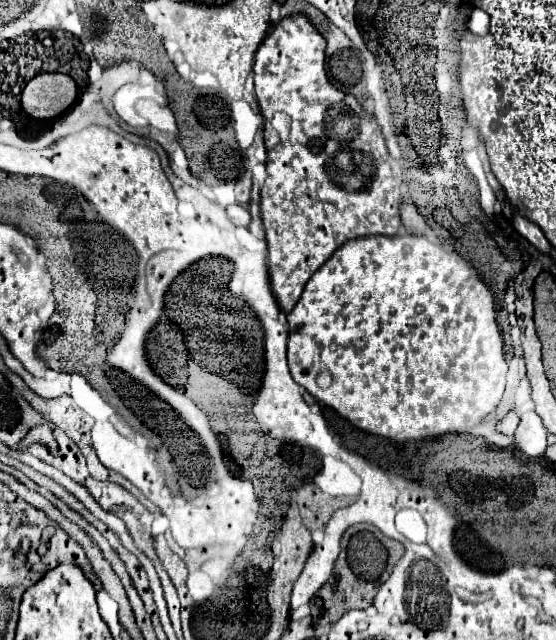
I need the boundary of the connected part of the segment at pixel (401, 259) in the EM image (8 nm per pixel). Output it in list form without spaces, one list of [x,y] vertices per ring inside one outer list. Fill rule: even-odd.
[[[367,236],[357,238],[341,246],[329,260],[315,272],[315,276],[307,282],[303,296],[299,298],[299,304],[293,308],[291,314],[287,314],[287,320],[291,324],[289,344],[287,344],[287,362],[291,376],[297,384],[301,384],[309,394],[313,394],[319,402],[325,406],[337,410],[343,418],[347,418],[353,426],[361,428],[363,432],[377,434],[383,438],[389,438],[393,442],[409,442],[409,440],[425,440],[433,438],[445,432],[469,432],[473,426],[477,426],[487,414],[491,414],[499,402],[501,402],[506,386],[507,362],[503,356],[503,342],[499,334],[499,326],[495,320],[495,302],[493,292],[487,288],[487,284],[481,280],[479,272],[461,258],[453,245],[445,241],[431,242],[425,236]],[[325,370],[325,388],[321,388],[317,382],[320,372]]]

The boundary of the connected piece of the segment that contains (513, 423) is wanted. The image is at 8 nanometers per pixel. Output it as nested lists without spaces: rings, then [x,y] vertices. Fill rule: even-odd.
[[[509,410],[499,422],[497,422],[497,430],[505,436],[513,436],[515,430],[517,430],[517,424],[519,424],[519,414],[515,410]]]

